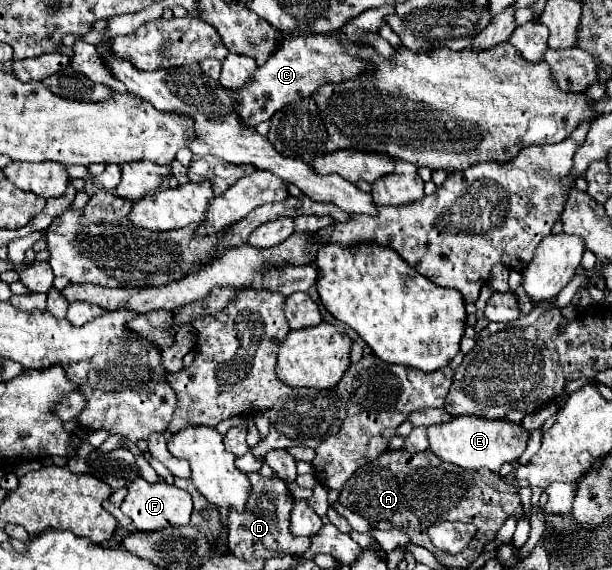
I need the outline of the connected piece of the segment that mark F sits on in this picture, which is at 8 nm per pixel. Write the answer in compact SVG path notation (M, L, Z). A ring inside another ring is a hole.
M135 477L125 487L127 487L125 503L129 505L129 509L123 509L123 513L133 519L135 529L157 531L157 529L163 529L169 525L187 525L189 523L191 511L193 511L193 499L187 491L183 491L175 485L167 485L167 483L149 483L143 477Z

